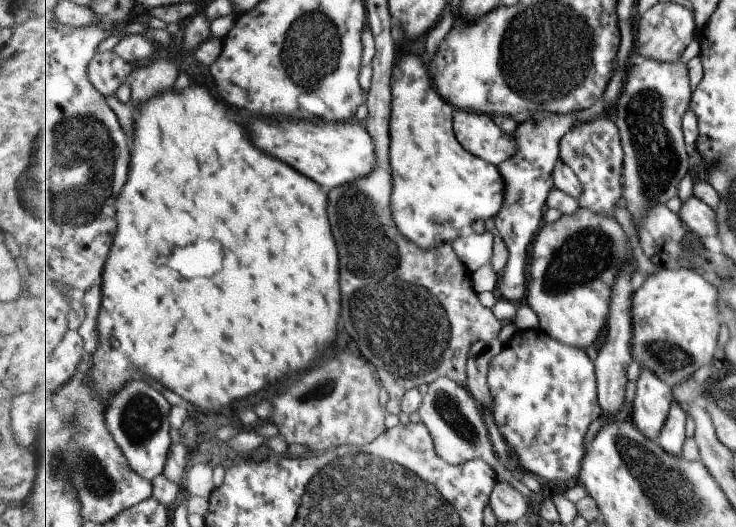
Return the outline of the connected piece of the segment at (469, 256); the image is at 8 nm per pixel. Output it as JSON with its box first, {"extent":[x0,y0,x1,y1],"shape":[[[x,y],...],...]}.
{"extent":[451,229,497,272],"shape":[[[496,229],[483,234],[475,234],[471,231],[464,233],[451,246],[458,254],[459,259],[470,268],[471,272],[481,270],[485,264],[489,264],[494,254],[494,239],[497,235]]]}

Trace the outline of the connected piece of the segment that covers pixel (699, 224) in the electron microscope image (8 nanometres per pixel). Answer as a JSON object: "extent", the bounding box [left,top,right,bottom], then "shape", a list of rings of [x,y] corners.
{"extent":[679,196,719,238],"shape":[[[700,196],[683,198],[679,216],[693,234],[699,238],[709,238],[719,236],[719,222],[717,222],[717,212],[706,204]]]}

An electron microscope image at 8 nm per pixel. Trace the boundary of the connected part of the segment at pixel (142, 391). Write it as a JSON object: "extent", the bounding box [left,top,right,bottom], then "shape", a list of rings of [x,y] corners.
{"extent":[105,380,173,480],"shape":[[[137,380],[123,386],[123,390],[115,394],[107,409],[105,420],[111,436],[121,446],[123,454],[126,454],[129,466],[147,480],[155,480],[166,470],[170,449],[173,446],[173,438],[169,434],[172,408],[162,389],[153,388],[146,380]]]}

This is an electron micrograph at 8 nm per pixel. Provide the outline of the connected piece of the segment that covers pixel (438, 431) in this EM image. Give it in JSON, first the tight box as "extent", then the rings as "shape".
{"extent":[418,377,541,500],"shape":[[[448,377],[435,380],[428,386],[423,405],[418,412],[420,413],[421,421],[431,432],[438,454],[443,460],[453,465],[465,464],[465,462],[470,462],[474,459],[485,460],[485,462],[489,462],[493,466],[493,469],[497,472],[498,479],[511,482],[515,488],[519,488],[519,492],[524,496],[532,496],[534,499],[540,500],[541,495],[538,496],[528,490],[521,480],[517,480],[511,474],[511,470],[507,470],[505,464],[497,461],[495,448],[491,444],[489,430],[487,430],[487,424],[485,424],[482,407],[465,385],[458,384]]]}

